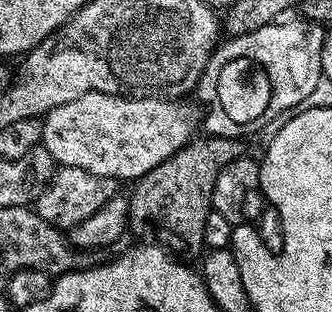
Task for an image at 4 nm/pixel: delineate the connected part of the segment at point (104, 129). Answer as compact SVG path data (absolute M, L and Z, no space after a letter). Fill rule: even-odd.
M89 93L64 103L41 118L41 148L52 155L59 166L67 169L88 171L92 175L115 177L119 183L137 182L148 171L160 167L164 159L176 155L195 136L194 124L199 124L200 117L181 100L169 97L117 97L107 93Z

